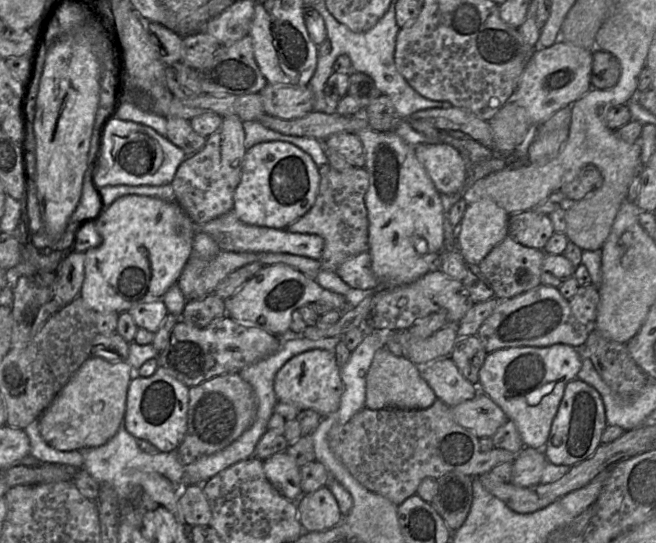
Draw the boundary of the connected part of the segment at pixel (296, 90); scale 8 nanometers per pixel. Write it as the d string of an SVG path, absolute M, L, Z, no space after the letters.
M269 84L258 93L265 114L282 119L302 118L313 111L313 94L307 86Z

